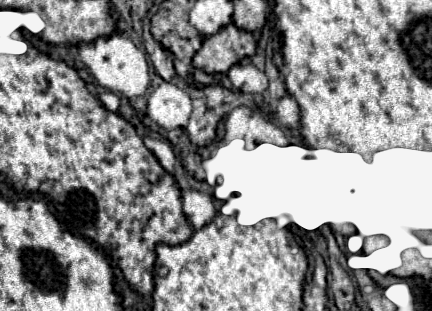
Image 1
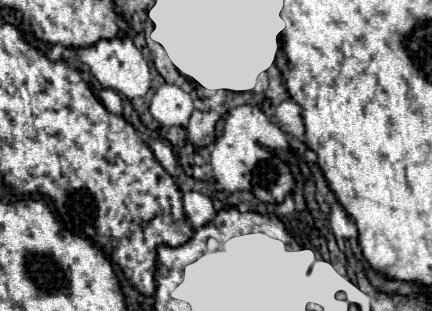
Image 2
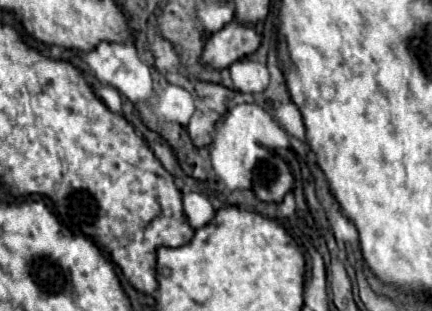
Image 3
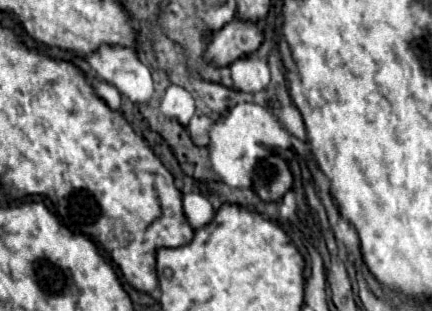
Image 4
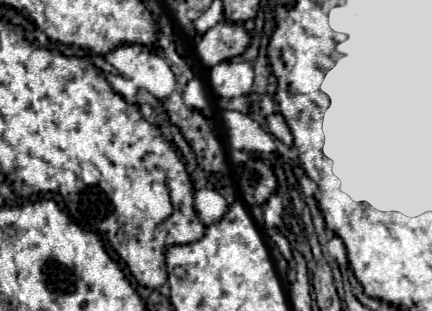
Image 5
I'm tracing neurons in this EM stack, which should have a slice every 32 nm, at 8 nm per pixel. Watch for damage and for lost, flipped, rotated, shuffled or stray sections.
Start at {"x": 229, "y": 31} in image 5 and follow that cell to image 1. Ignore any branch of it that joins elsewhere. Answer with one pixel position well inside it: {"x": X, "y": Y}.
{"x": 221, "y": 52}

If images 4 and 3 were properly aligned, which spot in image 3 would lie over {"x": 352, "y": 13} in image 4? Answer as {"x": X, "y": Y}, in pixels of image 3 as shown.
{"x": 352, "y": 13}

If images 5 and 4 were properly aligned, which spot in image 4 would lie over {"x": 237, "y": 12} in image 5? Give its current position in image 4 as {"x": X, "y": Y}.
{"x": 251, "y": 8}

